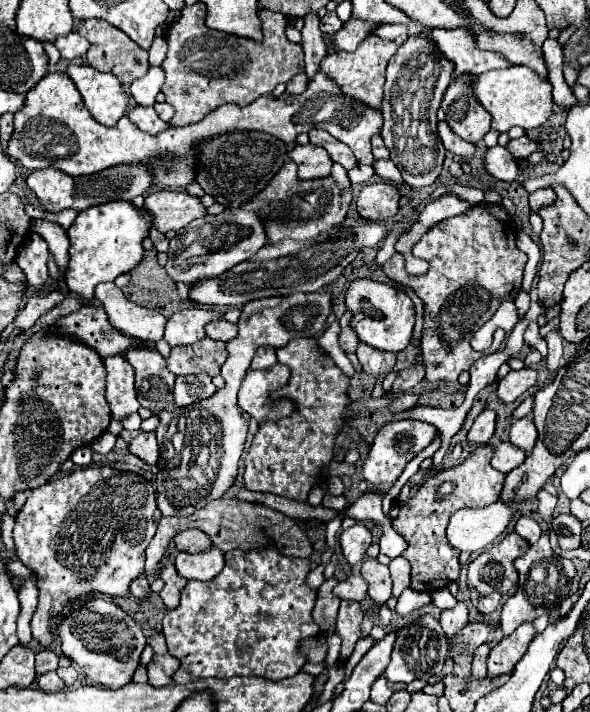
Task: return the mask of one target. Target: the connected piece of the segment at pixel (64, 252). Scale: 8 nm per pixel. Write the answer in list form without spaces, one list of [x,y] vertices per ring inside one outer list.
[[[44,219],[32,221],[30,229],[44,237],[50,253],[54,253],[54,257],[56,257],[58,269],[64,271],[64,267],[68,263],[68,235],[66,235],[66,231],[58,223],[50,223],[50,221],[44,221]]]

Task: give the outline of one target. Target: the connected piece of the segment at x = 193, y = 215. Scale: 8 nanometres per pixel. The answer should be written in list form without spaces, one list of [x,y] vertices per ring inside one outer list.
[[[186,191],[150,193],[144,201],[144,209],[150,213],[152,225],[160,233],[166,233],[170,229],[178,231],[190,221],[206,215],[206,207],[200,203],[200,199],[190,197]]]

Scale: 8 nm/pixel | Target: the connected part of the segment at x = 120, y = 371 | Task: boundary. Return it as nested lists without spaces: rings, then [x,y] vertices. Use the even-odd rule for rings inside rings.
[[[112,355],[104,359],[106,365],[106,399],[111,410],[112,418],[108,431],[120,435],[123,430],[122,417],[136,413],[140,403],[137,399],[134,371],[132,365],[126,363],[122,355]]]

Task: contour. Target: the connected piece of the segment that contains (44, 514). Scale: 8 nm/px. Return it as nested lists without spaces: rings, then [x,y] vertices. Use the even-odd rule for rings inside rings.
[[[112,467],[76,469],[70,475],[56,481],[48,481],[28,493],[28,501],[16,515],[14,545],[18,559],[28,569],[32,569],[38,579],[40,601],[36,615],[32,617],[32,635],[42,647],[50,647],[50,625],[54,617],[60,615],[66,603],[76,601],[78,597],[88,597],[90,591],[100,591],[110,597],[128,595],[130,581],[144,575],[144,551],[156,533],[160,517],[162,515],[156,507],[152,483],[136,473],[118,471]]]

